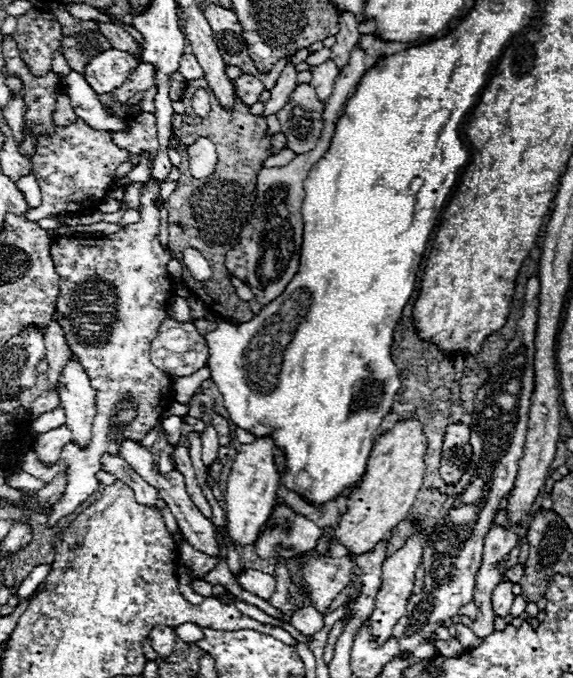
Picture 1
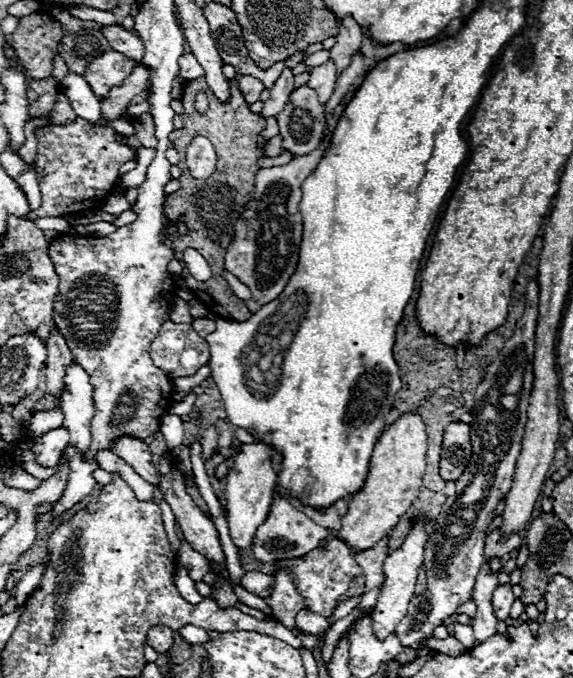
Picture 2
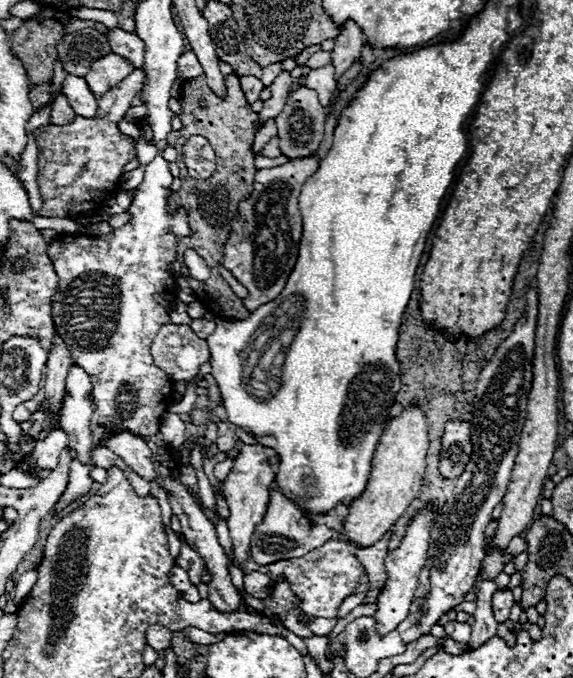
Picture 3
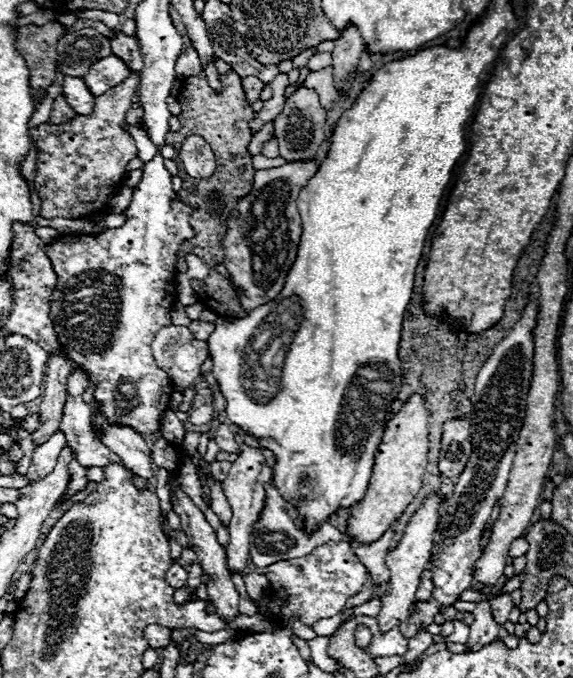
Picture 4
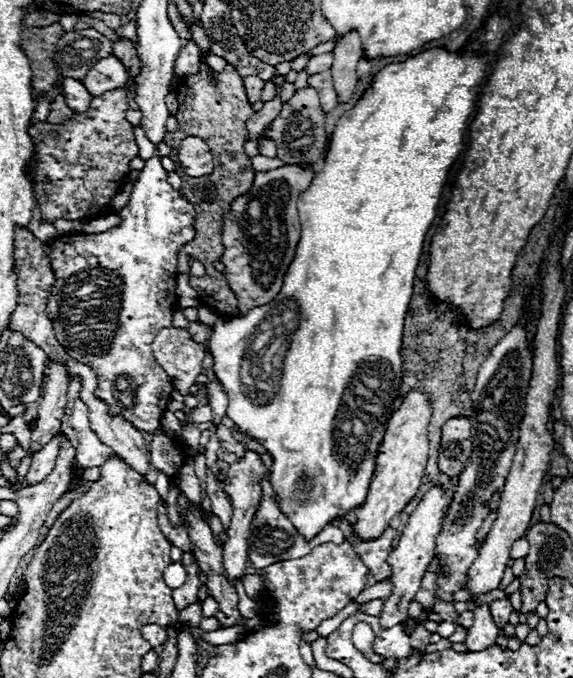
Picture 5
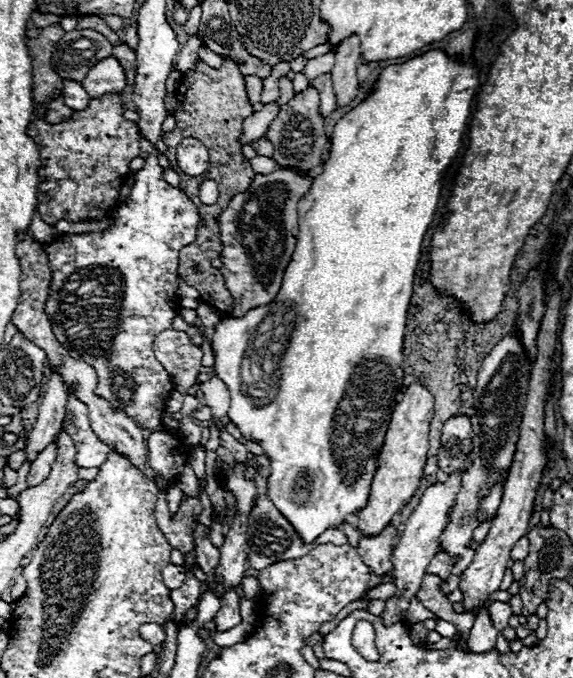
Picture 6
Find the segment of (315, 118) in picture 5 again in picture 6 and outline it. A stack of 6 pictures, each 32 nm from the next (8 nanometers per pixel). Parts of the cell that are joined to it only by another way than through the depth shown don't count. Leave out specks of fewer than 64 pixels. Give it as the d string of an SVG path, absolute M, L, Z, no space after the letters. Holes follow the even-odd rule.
M306 88L302 92L298 92L288 104L284 104L278 112L278 116L274 118L274 122L268 126L266 138L274 144L274 156L272 160L276 160L282 168L286 166L294 166L298 170L314 170L320 164L320 156L328 144L328 136L324 132L324 118L320 116L318 110L318 90L316 88Z

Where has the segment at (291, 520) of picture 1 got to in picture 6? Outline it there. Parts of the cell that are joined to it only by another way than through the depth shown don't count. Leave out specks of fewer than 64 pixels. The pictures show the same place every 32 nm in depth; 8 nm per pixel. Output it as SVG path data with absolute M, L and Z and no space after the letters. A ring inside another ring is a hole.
M252 468L248 470L250 476L254 476L256 480L256 486L258 486L258 498L256 498L256 506L252 510L250 516L256 516L256 518L248 518L248 564L256 570L264 570L266 566L274 564L274 562L280 562L280 560L294 560L294 558L302 558L304 554L308 554L314 546L318 544L326 544L326 542L332 542L332 544L346 544L348 538L346 534L340 530L340 528L330 528L326 530L324 534L320 534L314 542L310 544L304 544L302 538L298 536L298 532L294 530L294 526L280 514L280 510L274 506L274 502L268 498L268 482L266 478L262 478L260 474L256 474ZM274 532L284 532L284 534L274 534Z

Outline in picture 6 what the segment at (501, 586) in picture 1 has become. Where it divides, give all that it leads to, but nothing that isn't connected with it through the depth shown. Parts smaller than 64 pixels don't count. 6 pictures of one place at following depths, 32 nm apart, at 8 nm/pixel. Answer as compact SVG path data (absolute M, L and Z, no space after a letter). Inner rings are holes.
M492 602L488 606L488 612L490 612L490 620L494 622L496 630L502 632L506 626L508 626L508 618L512 616L512 608L508 602Z

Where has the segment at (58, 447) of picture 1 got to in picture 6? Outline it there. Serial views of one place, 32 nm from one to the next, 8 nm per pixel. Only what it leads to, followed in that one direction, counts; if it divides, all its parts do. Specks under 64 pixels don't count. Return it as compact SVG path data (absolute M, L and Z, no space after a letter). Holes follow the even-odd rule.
M52 442L50 446L46 446L46 450L42 450L42 454L38 454L38 460L32 462L28 472L28 486L38 486L42 480L48 478L52 464L56 460L56 450L56 442Z

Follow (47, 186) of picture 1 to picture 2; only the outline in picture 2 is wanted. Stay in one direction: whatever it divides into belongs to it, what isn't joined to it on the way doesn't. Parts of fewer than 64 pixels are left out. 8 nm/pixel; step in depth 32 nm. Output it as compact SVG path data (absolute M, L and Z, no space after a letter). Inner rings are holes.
M76 118L68 126L50 126L36 132L38 154L36 154L36 176L42 190L42 206L32 210L28 219L34 221L44 216L68 216L96 210L104 196L108 196L118 180L118 168L134 158L128 146L116 142L112 128L98 128Z

